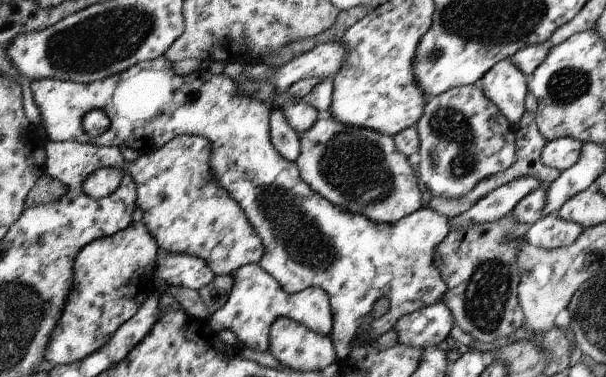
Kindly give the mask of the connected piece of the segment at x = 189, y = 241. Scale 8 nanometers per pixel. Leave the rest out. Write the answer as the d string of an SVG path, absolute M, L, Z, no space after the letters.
M182 134L154 152L142 153L134 161L124 164L123 168L107 167L96 170L88 179L84 179L83 192L92 199L104 199L119 188L126 175L130 176L138 190L138 206L143 211L141 221L154 235L160 251L201 257L216 276L233 274L243 265L258 264L266 249L264 241L256 233L239 202L220 186L211 174L210 161L211 143L208 138L196 134Z

